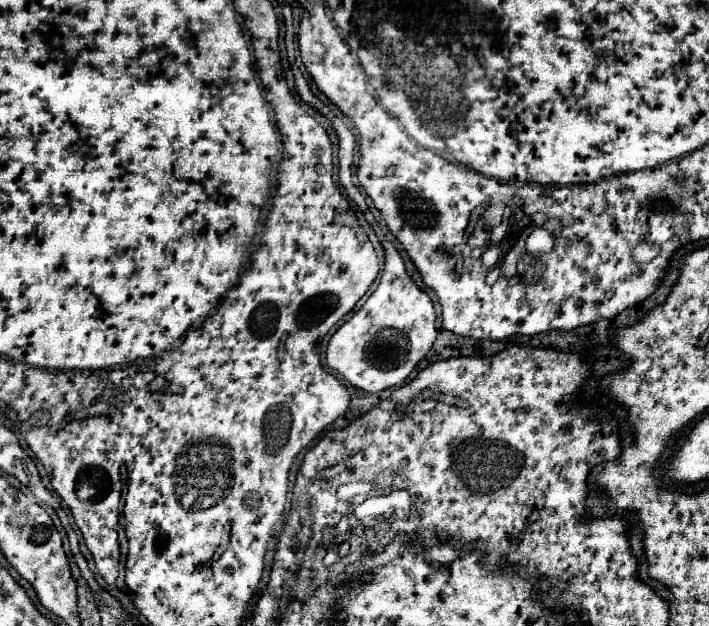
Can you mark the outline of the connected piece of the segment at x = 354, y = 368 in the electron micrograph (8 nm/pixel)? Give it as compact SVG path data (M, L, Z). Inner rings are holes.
M385 238L381 240L385 268L377 290L367 298L365 306L331 336L327 346L329 368L365 392L381 392L403 384L437 338L436 313L431 298L411 280L395 246Z

